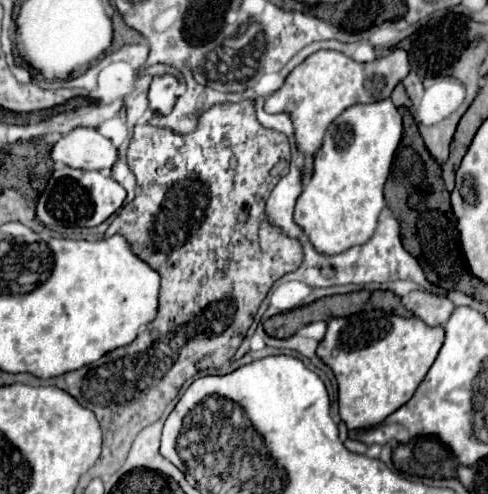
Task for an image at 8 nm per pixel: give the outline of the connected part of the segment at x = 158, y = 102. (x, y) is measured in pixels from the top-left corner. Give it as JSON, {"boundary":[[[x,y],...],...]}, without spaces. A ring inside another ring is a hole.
{"boundary":[[[155,76],[147,94],[149,108],[159,116],[167,116],[177,100],[177,86],[179,82],[173,76]]]}

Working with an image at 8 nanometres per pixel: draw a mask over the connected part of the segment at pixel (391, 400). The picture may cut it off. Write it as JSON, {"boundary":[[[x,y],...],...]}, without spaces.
{"boundary":[[[381,310],[359,312],[349,318],[331,318],[327,322],[327,334],[319,342],[317,356],[333,370],[339,386],[339,416],[349,430],[369,428],[381,424],[389,414],[401,408],[417,390],[429,368],[433,366],[439,348],[443,344],[443,328],[427,326],[417,316],[401,318],[395,314],[385,314]]]}

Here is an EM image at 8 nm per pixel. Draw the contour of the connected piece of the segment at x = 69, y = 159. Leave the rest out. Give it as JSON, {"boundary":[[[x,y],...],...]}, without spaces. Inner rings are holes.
{"boundary":[[[73,128],[51,148],[53,162],[81,170],[109,170],[117,160],[117,148],[95,128]]]}

